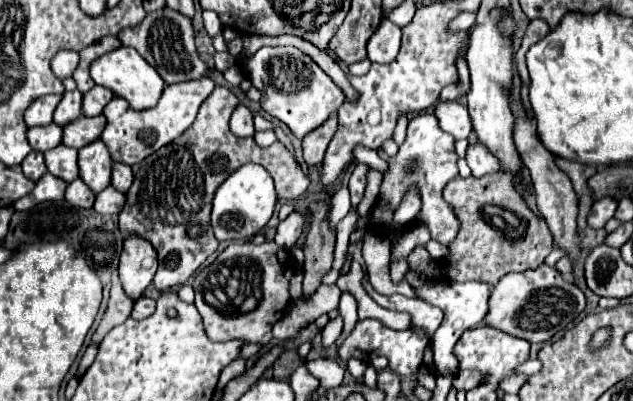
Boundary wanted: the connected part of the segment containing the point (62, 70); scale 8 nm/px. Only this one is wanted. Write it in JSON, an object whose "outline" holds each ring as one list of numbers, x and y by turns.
{"outline":[[62,50,58,52,54,58,52,58,52,72,56,78,64,80,64,78,70,78,72,72,76,70,78,66,78,52,72,52,72,50]]}

